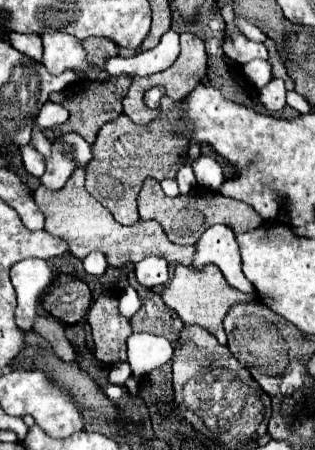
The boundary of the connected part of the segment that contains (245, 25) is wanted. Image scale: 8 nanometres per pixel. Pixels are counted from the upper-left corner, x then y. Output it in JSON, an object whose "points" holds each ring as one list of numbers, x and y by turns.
{"points":[[235,16,235,26,239,31,246,36,249,40,255,40,255,42,263,42,267,36,249,20,245,20,243,16]]}

